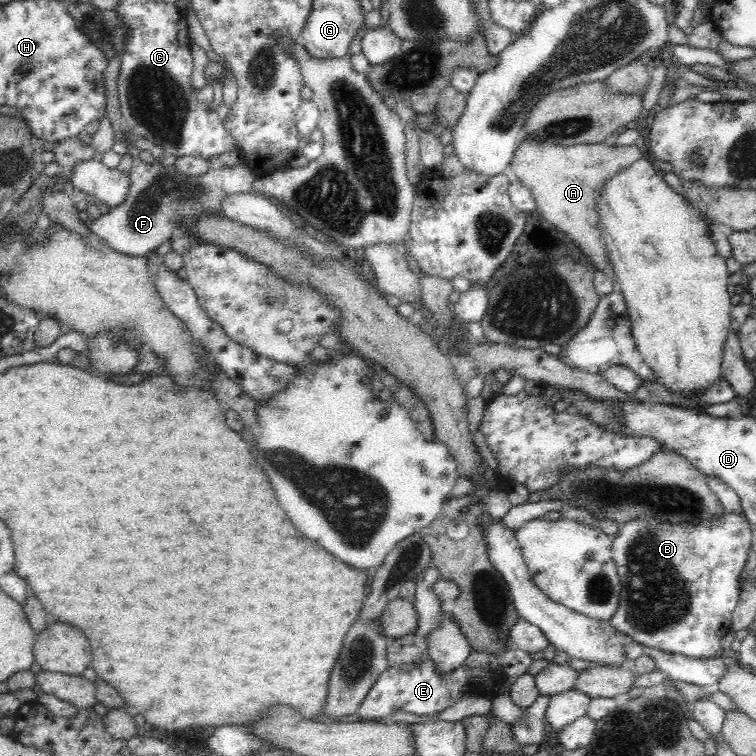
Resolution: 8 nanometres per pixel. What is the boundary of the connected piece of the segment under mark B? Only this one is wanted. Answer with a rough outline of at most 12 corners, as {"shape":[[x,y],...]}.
{"shape":[[745,517],[628,522],[610,623],[638,645],[724,654]]}

